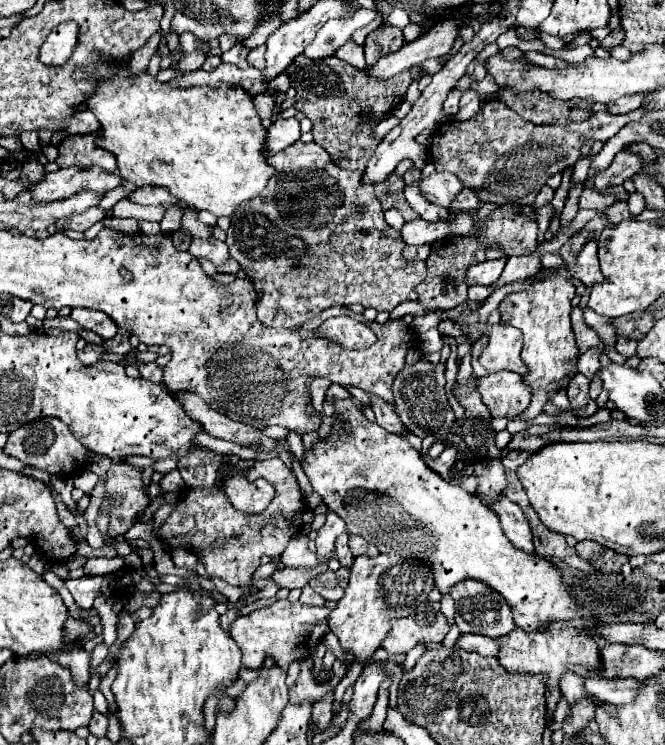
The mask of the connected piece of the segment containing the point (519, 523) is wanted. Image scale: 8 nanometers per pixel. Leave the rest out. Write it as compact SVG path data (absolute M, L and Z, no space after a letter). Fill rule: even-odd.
M500 496L500 502L494 502L494 512L500 516L502 530L506 538L514 544L514 548L534 554L534 544L532 544L532 532L530 524L522 512L522 508L514 502L510 502L506 496Z

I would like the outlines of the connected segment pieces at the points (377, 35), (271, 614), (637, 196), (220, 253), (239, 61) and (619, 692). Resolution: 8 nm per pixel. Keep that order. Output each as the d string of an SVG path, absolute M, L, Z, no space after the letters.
M388 26L388 28L376 28L374 32L368 34L364 42L364 54L366 54L366 64L374 64L380 56L396 52L404 44L402 30Z
M278 600L276 604L254 610L248 616L238 616L230 624L230 634L242 652L242 666L256 670L262 664L264 656L274 656L276 664L282 670L288 670L290 662L312 656L320 638L324 638L324 634L328 632L328 624L326 624L328 612L330 612L328 608L316 608L316 606L308 606L300 602L292 604L288 600Z
M638 192L632 193L628 199L628 207L632 215L640 215L642 211L646 208L643 196Z
M192 238L190 254L196 258L208 258L218 266L228 260L228 246L216 238Z
M238 40L238 44L232 50L222 52L222 62L230 62L230 64L236 64L238 68L246 68L248 66L246 56L248 56L248 50L246 50L246 46L242 48L242 44Z
M622 678L622 680L584 680L584 690L588 696L594 696L602 702L610 704L630 704L630 700L636 698L636 684L640 684L638 678Z

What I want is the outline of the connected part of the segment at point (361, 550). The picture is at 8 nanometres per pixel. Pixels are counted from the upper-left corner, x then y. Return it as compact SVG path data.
M350 534L348 546L350 546L350 550L352 550L354 556L362 556L362 554L366 554L366 556L378 556L380 554L374 544L368 544L364 538L354 536L354 534Z

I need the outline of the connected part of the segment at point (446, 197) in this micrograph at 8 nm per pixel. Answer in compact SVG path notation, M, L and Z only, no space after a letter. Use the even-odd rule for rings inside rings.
M432 172L430 176L422 176L420 180L420 192L422 196L436 204L436 206L444 206L448 208L452 198L462 190L464 186L460 184L460 180L456 180L456 176L452 176L452 172Z

